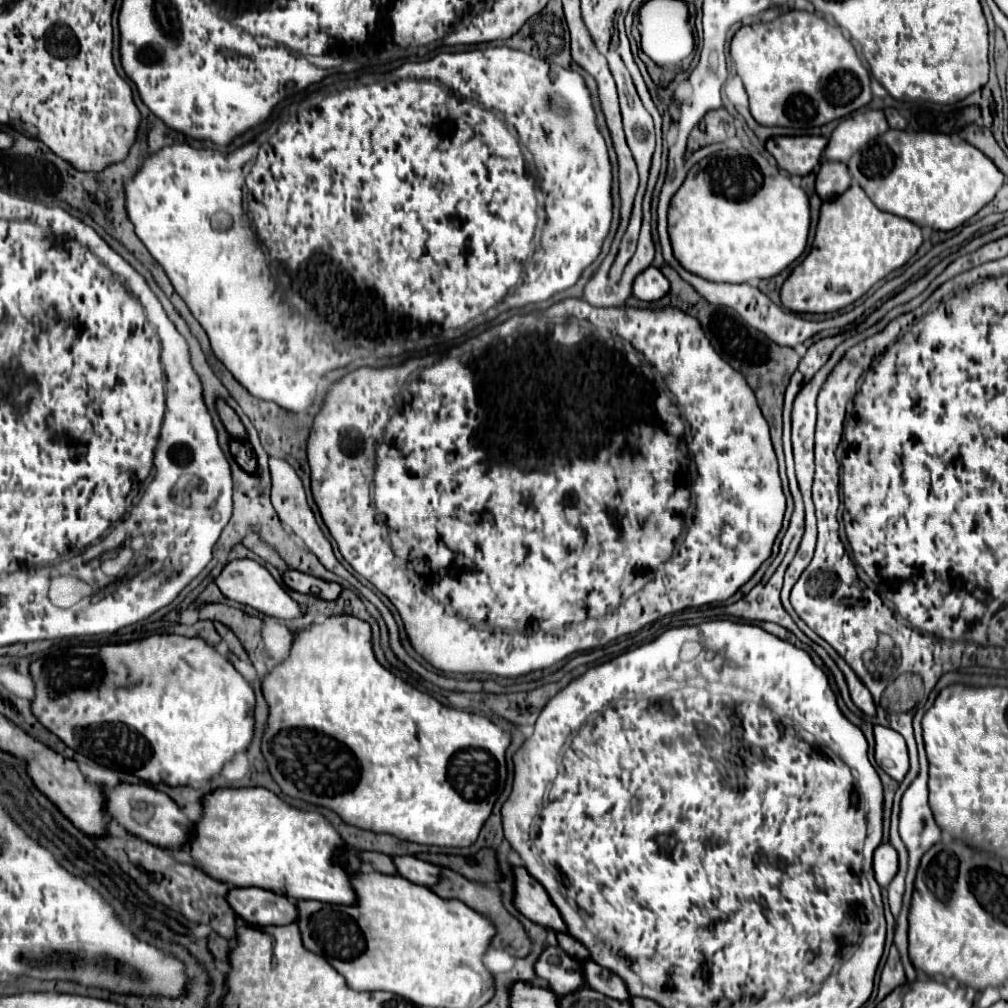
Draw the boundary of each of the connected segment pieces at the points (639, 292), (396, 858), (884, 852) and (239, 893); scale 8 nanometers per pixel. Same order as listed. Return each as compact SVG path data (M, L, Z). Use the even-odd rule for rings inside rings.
M647 267L633 281L633 295L641 301L655 301L669 291L669 281L657 267Z
M393 855L391 857L395 863L395 869L401 877L417 883L417 885L433 885L437 883L439 867L431 865L427 861L421 861L411 855Z
M883 843L881 847L877 847L873 857L873 869L877 883L881 887L887 887L897 873L897 851L891 843Z
M233 887L227 893L227 903L233 911L253 925L283 925L297 919L295 903L287 897L257 887Z

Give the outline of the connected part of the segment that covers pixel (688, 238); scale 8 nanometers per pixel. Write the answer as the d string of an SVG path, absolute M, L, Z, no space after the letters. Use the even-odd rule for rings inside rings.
M739 147L721 149L701 159L697 167L689 171L685 183L671 199L667 231L673 255L681 267L703 279L745 283L749 279L769 279L791 265L805 251L809 223L809 199L805 191L771 167L761 153Z

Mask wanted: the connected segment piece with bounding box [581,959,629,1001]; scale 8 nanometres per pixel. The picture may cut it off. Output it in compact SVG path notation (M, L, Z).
M587 959L581 963L581 969L583 969L583 979L589 987L593 987L595 991L611 997L611 999L619 999L619 1001L627 1001L629 999L629 993L625 991L625 983L609 973L607 969L603 969L601 965L597 965L595 961Z

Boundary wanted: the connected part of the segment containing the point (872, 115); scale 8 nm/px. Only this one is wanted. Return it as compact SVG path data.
M882 110L857 111L833 129L823 155L829 161L847 163L849 155L853 155L857 147L863 147L869 139L885 133L887 129L889 125L885 123Z

